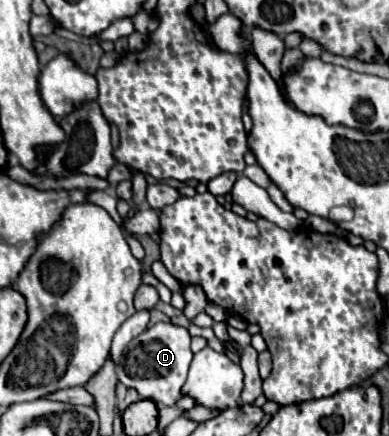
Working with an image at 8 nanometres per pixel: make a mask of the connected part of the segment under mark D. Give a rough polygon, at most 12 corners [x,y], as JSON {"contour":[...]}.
{"contour":[[158,322],[130,340],[116,372],[140,398],[174,406],[188,330]]}

